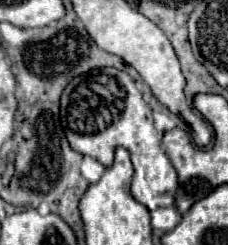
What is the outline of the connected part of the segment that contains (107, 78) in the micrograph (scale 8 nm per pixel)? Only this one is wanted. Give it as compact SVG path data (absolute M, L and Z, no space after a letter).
M98 68L74 78L62 92L64 132L70 146L86 156L100 160L104 166L114 161L116 146L124 146L134 164L132 196L148 210L172 206L178 190L178 174L160 146L160 136L154 130L152 110L142 100L134 80L116 68Z

